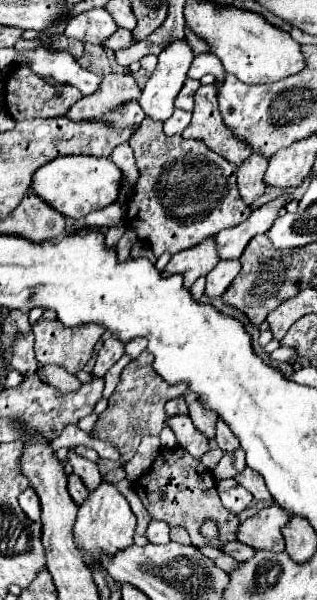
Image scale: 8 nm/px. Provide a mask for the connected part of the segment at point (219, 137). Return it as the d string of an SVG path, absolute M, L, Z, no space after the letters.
M213 84L201 86L195 94L195 110L191 124L183 130L183 138L195 138L207 144L209 150L221 154L231 164L245 162L251 152L243 142L237 138L231 138L231 130L223 126L223 118L217 110L217 88Z

